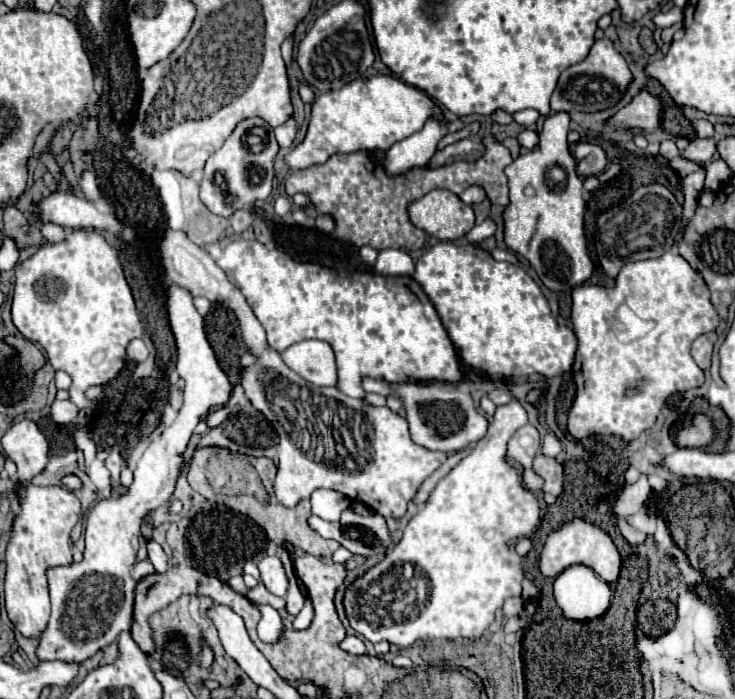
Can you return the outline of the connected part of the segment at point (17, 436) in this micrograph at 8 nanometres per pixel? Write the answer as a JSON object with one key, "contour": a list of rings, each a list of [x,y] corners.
{"contour":[[[32,420],[14,422],[2,446],[18,466],[18,482],[28,482],[28,474],[40,474],[48,464],[48,442]]]}

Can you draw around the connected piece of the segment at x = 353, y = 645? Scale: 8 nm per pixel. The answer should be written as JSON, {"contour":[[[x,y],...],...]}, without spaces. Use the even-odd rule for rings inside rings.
{"contour":[[[346,636],[340,646],[342,646],[342,650],[346,650],[348,654],[364,654],[364,652],[366,652],[364,642],[362,642],[358,636]]]}

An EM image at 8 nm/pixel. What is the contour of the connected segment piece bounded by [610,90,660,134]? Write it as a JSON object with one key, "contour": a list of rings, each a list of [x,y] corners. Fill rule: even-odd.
{"contour":[[[642,90],[632,104],[618,110],[618,114],[610,120],[612,124],[618,124],[622,128],[636,128],[644,134],[658,128],[660,122],[660,100],[652,98],[646,90]]]}

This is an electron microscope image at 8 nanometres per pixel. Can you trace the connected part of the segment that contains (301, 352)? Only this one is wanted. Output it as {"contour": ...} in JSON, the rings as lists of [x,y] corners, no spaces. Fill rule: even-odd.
{"contour":[[[304,340],[282,352],[282,360],[314,386],[336,386],[336,362],[330,344],[322,340]]]}

